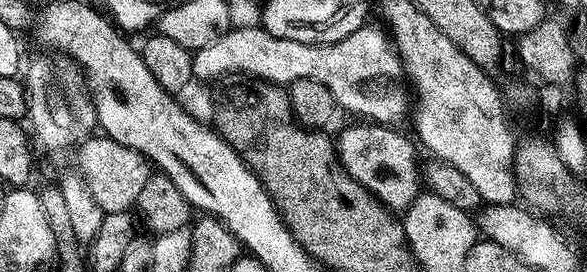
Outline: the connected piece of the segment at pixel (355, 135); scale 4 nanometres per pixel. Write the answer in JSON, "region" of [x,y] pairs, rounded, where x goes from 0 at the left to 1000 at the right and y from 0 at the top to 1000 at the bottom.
{"region":[[[610,445],[605,467],[589,467],[572,496],[572,581],[583,618],[608,665],[622,702],[639,721],[649,757],[666,779],[690,779],[716,713],[716,599],[707,515],[683,496],[664,460],[635,445]]]}

